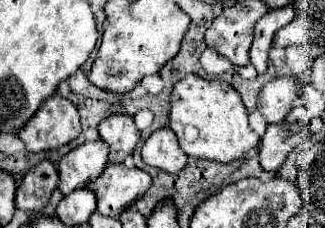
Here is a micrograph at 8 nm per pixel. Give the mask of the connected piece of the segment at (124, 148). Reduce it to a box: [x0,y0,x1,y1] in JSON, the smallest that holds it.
[99,114,139,162]

